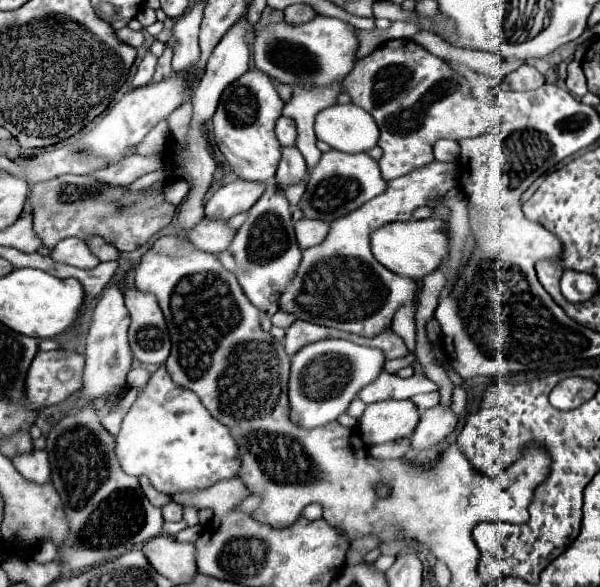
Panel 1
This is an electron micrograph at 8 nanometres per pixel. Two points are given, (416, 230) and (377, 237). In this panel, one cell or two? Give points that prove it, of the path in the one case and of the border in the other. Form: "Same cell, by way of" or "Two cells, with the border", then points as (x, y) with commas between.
Same cell, by way of (412, 234)

